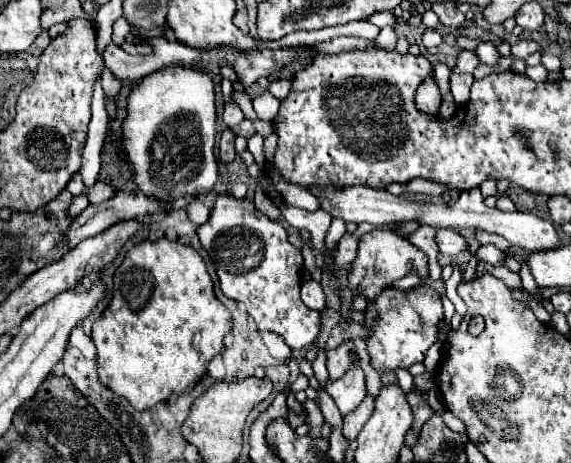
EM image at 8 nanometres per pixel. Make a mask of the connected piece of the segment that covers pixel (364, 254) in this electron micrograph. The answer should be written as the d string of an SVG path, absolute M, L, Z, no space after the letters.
M375 229L371 233L365 233L359 241L359 251L353 263L347 269L347 279L349 279L349 289L353 295L365 295L367 303L373 303L375 297L389 289L397 279L403 279L407 273L417 271L417 275L425 281L427 275L427 255L411 245L407 237L395 233L395 231L385 231L385 229Z

